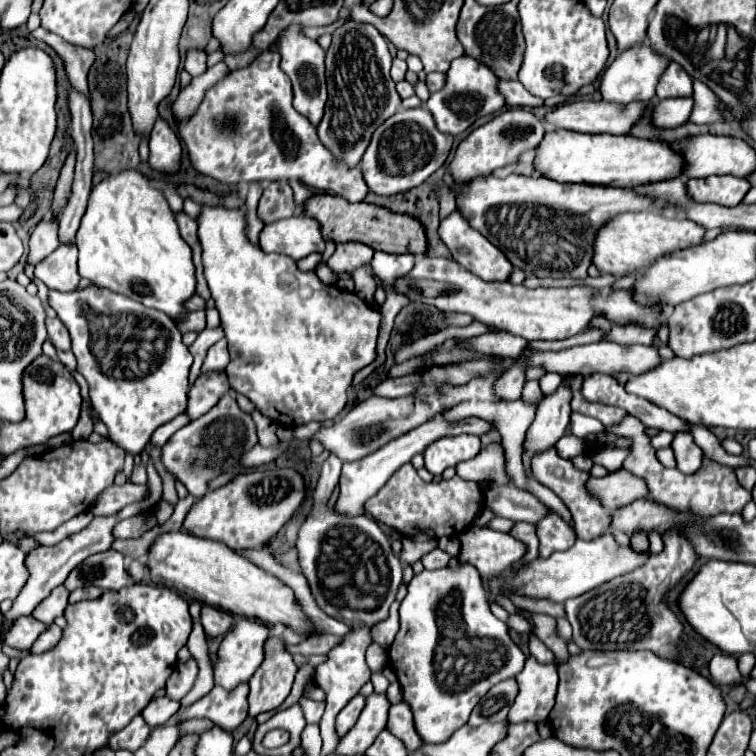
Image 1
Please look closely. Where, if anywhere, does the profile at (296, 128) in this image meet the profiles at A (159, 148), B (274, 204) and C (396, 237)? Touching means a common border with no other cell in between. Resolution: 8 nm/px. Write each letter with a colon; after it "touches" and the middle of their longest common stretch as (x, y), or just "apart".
A: touches (179, 137)
B: touches (277, 180)
C: touches (339, 196)

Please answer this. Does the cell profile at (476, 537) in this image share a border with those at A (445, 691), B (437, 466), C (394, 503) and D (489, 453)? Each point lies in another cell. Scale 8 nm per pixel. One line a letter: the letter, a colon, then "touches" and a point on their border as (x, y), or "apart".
A: touches (473, 565)
B: apart
C: touches (464, 531)
D: apart

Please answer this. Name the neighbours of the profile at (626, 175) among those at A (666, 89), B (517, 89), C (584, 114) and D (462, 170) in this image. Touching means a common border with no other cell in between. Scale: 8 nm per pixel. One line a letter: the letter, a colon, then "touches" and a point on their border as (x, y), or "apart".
A: apart
B: apart
C: touches (587, 133)
D: touches (541, 140)

